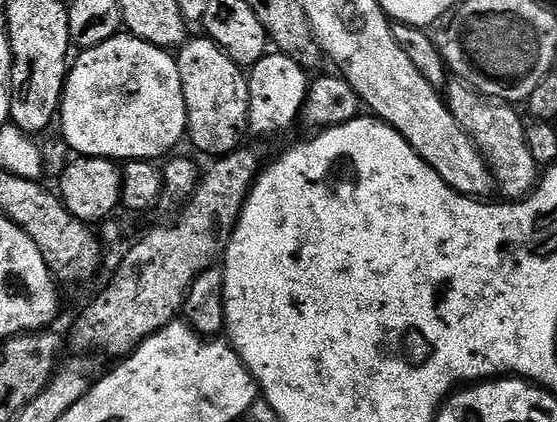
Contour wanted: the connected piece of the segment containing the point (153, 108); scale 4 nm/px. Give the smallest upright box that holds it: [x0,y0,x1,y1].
[57,34,187,162]

